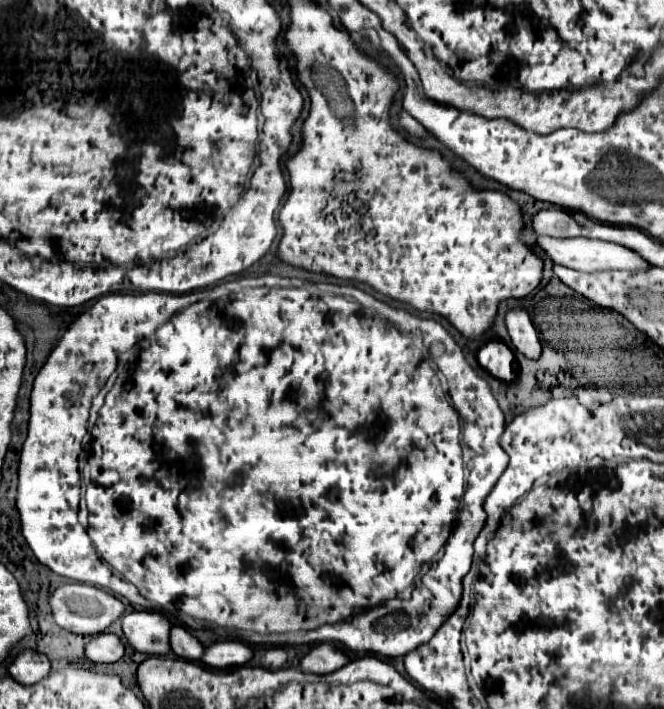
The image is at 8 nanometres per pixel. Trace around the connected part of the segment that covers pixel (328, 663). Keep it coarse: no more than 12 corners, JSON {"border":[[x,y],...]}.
{"border":[[330,643],[314,645],[302,659],[304,673],[332,673],[348,657]]}

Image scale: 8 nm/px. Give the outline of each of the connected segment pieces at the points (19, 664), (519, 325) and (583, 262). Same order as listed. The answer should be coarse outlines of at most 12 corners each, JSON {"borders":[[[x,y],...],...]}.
{"borders":[[[26,649],[8,667],[32,685],[50,673],[46,655]],[[510,307],[504,323],[514,347],[540,357],[538,333],[522,307]],[[536,235],[554,263],[576,271],[648,267],[616,243]]]}

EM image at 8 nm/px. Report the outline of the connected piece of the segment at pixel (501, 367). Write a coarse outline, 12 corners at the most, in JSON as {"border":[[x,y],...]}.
{"border":[[488,341],[476,355],[494,377],[512,381],[514,353]]}

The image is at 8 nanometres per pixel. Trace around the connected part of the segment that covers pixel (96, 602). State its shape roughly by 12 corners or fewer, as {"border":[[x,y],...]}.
{"border":[[82,583],[50,595],[56,625],[76,635],[106,631],[124,603]]}

